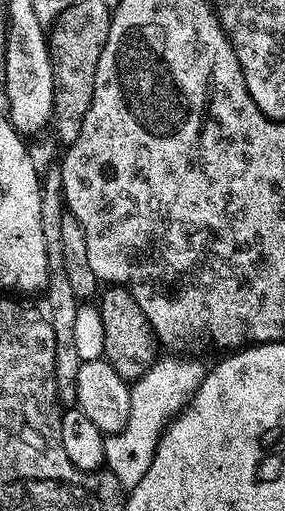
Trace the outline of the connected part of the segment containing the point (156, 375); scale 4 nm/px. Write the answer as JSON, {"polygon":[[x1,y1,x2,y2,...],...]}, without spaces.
{"polygon":[[161,356,142,378,130,385,131,416,127,416,127,424,122,430,105,439,105,466,124,490,134,490,139,480,147,476,147,468,151,468,159,440,170,422,192,402,193,394,203,384,206,373,206,367,201,367,193,358]]}

